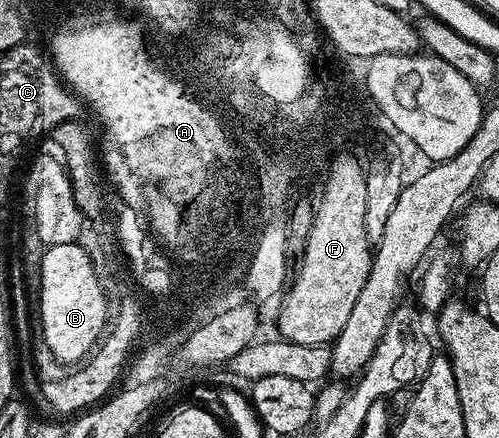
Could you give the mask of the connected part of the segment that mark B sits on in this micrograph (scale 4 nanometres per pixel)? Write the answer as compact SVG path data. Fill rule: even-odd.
M79 242L45 247L41 262L40 302L47 346L64 365L72 366L83 361L97 347L108 314L104 291L94 274L94 266Z

